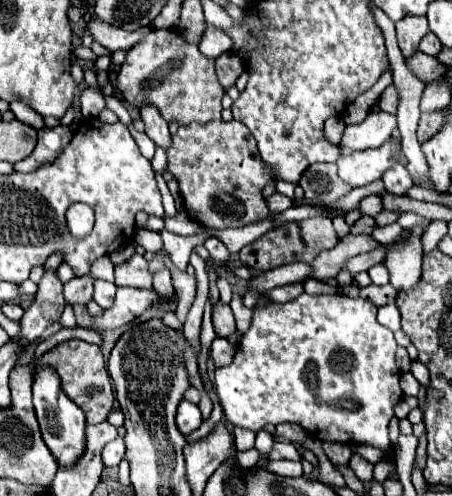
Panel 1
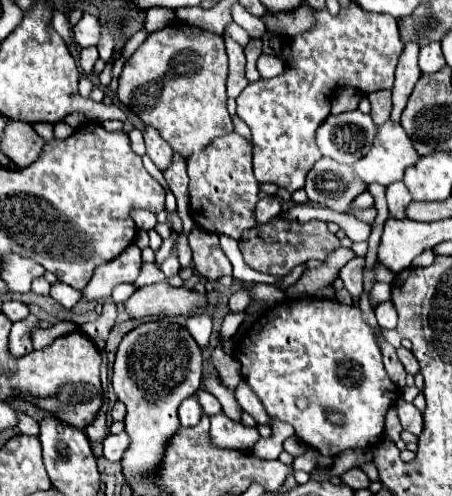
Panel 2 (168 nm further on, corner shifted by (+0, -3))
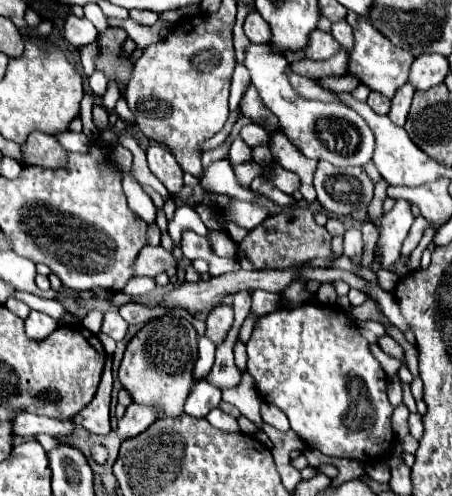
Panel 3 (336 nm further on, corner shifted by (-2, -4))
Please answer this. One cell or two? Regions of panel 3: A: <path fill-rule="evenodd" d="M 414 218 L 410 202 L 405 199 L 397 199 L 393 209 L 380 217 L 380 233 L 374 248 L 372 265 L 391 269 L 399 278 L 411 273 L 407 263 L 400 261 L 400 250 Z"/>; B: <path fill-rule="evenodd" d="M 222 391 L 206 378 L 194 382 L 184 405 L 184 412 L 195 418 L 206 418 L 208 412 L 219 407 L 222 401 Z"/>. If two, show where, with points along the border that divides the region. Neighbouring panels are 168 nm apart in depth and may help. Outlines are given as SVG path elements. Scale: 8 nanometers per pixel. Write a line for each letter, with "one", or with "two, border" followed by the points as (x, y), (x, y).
A: one
B: one

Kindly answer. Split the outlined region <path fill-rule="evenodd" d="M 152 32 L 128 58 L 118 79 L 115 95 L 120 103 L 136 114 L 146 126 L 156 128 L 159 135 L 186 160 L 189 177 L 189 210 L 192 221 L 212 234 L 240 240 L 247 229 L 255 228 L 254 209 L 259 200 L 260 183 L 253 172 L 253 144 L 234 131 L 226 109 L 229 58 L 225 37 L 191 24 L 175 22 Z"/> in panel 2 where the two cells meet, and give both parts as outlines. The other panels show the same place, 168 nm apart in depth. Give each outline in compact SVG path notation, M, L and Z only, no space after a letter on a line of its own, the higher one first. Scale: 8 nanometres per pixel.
M175 22L158 32L152 32L128 58L118 79L115 95L120 103L136 114L146 126L156 128L173 151L185 159L202 151L218 136L234 131L231 115L226 109L229 58L225 50L225 37L191 24Z
M235 131L228 132L185 160L189 177L189 210L195 225L237 241L247 229L255 228L254 209L259 200L260 183L253 172L253 144L250 140Z

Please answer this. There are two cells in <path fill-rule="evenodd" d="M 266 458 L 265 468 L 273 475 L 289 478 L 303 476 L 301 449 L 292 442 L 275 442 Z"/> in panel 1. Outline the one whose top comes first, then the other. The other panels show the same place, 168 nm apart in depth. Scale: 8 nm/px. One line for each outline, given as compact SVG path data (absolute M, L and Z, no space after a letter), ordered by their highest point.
M275 442L272 451L266 456L267 460L302 461L301 449L292 442Z
M267 460L265 464L266 470L269 473L279 477L301 477L303 476L303 470L301 462L290 460Z

